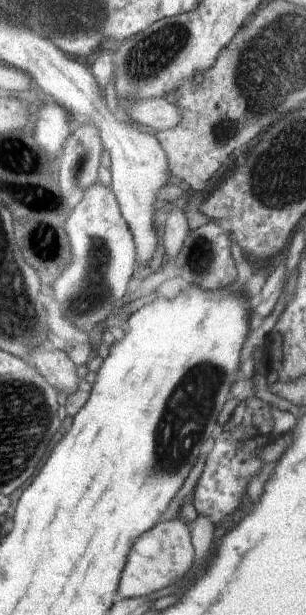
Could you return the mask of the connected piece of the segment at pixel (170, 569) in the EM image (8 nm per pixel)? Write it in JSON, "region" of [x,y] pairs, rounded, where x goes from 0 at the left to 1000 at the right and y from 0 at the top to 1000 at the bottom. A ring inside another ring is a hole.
{"region":[[[549,844],[444,875],[395,933],[382,972],[458,972],[569,950],[634,917],[624,859],[614,849]]]}

